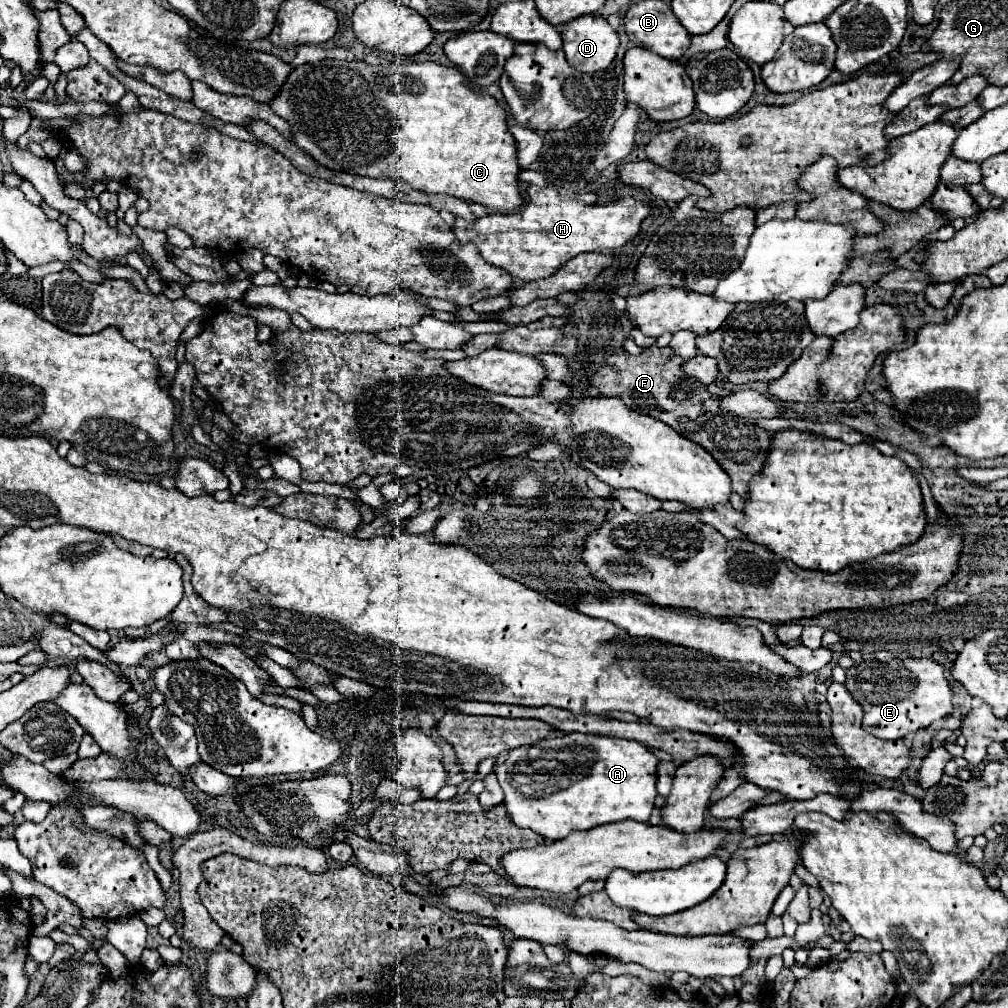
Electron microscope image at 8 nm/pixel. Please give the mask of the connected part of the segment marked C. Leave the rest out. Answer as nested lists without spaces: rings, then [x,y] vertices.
[[[323,59],[319,63],[307,63],[307,65],[299,65],[295,67],[289,77],[285,79],[281,91],[271,99],[269,107],[283,117],[289,125],[291,125],[291,135],[295,139],[295,143],[305,149],[315,161],[319,161],[321,165],[335,169],[335,171],[347,171],[353,175],[365,175],[365,177],[375,177],[375,179],[387,179],[387,177],[397,177],[407,181],[413,189],[423,191],[423,193],[445,193],[445,195],[453,195],[457,199],[465,199],[465,201],[473,201],[473,203],[481,203],[491,211],[499,211],[499,213],[511,213],[521,205],[521,193],[519,193],[519,185],[517,185],[517,173],[519,173],[519,165],[517,165],[517,151],[515,151],[515,139],[509,135],[507,129],[507,121],[505,121],[505,111],[497,105],[497,101],[491,95],[485,93],[477,93],[471,87],[467,87],[465,83],[459,83],[461,71],[457,67],[445,67],[433,61],[423,61],[423,63],[415,63],[415,61],[405,61],[405,63],[391,63],[391,65],[367,65],[365,61],[339,61],[339,59]]]

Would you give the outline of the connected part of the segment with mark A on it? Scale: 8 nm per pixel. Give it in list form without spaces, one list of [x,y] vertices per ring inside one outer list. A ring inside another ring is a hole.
[[[565,733],[559,737],[549,737],[531,747],[513,749],[495,767],[495,773],[505,791],[507,813],[511,815],[515,825],[533,829],[549,841],[559,841],[573,831],[587,831],[613,821],[649,821],[657,797],[657,765],[659,759],[637,741],[585,733]]]

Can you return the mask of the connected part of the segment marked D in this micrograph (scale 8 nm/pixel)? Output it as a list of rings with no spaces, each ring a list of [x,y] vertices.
[[[581,15],[581,17],[569,21],[567,25],[561,25],[559,31],[561,31],[563,51],[565,51],[567,63],[573,69],[581,71],[581,73],[603,71],[603,69],[607,69],[611,65],[611,61],[617,55],[619,35],[617,35],[617,31],[601,15]]]

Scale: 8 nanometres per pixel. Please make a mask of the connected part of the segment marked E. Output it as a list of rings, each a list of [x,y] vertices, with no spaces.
[[[893,659],[889,663],[883,661],[863,661],[853,665],[851,669],[847,669],[847,681],[845,687],[849,689],[849,693],[855,697],[855,701],[859,701],[859,705],[863,705],[865,717],[863,717],[863,727],[869,729],[875,737],[881,739],[901,739],[907,733],[915,733],[921,727],[929,727],[933,721],[951,715],[953,713],[953,687],[949,685],[949,681],[945,679],[945,669],[941,663],[933,661],[933,659]]]

